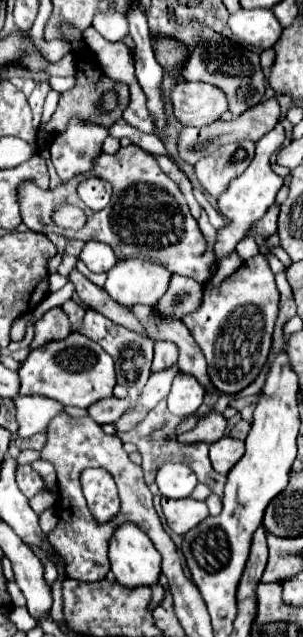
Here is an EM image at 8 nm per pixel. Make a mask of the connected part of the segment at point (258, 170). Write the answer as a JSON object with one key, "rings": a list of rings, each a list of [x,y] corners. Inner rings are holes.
{"rings":[[[277,123],[277,127],[273,127],[273,131],[269,131],[269,135],[263,135],[257,141],[257,151],[255,151],[251,165],[237,179],[233,179],[233,183],[229,183],[227,191],[223,191],[217,197],[219,211],[223,213],[223,217],[229,219],[227,231],[217,235],[217,243],[213,247],[217,259],[221,259],[223,255],[229,255],[229,251],[233,251],[235,245],[247,235],[247,229],[257,219],[261,219],[261,215],[265,215],[267,207],[275,201],[278,191],[283,186],[284,179],[271,171],[271,155],[283,147],[283,141],[285,141],[285,129],[281,123]]]}

